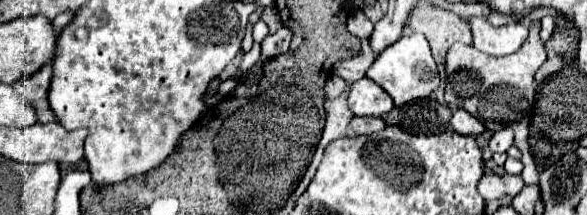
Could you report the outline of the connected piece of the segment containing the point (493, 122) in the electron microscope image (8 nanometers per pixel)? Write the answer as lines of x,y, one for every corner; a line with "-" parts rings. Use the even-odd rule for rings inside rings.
533,21
529,27
529,39
525,45
509,57
491,57
477,51
473,45
455,43
447,53
447,83
445,101
453,109
465,109
477,117
489,131
501,131
511,127
515,131
515,147
521,149
523,157
523,181
525,185
539,183
539,171
529,153
529,125
535,105
535,85
533,77
537,69
545,63
545,47
539,39
541,23

